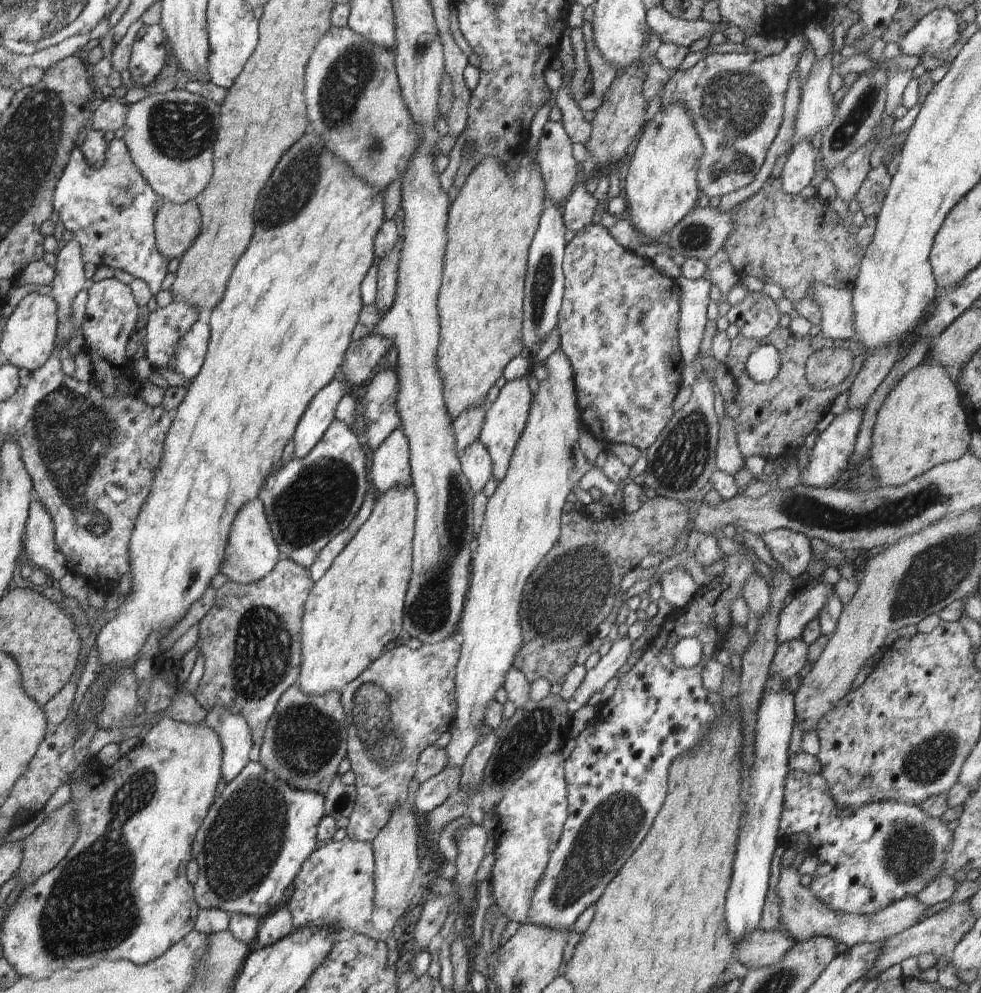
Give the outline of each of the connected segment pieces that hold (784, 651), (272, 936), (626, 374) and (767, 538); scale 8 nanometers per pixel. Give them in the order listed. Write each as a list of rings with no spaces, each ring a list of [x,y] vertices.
[[[797,638],[778,645],[771,662],[769,676],[776,675],[781,679],[788,680],[792,676],[804,673],[807,668],[808,647],[801,638]]]
[[[287,907],[277,908],[272,914],[263,918],[256,933],[254,946],[264,948],[274,944],[290,934],[295,928],[291,912]]]
[[[588,224],[576,233],[574,238],[566,245],[562,266],[565,287],[561,309],[557,318],[557,329],[561,336],[560,349],[570,359],[570,364],[573,368],[579,420],[583,427],[602,444],[605,444],[604,442],[616,442],[616,444],[622,442],[622,444],[632,444],[632,446],[643,452],[650,448],[651,444],[654,444],[654,441],[670,422],[671,416],[675,413],[674,409],[672,409],[672,402],[674,402],[676,394],[682,388],[681,372],[684,366],[682,365],[682,357],[679,351],[677,331],[680,312],[679,300],[681,297],[679,284],[675,279],[664,276],[657,268],[654,268],[652,260],[637,256],[634,251],[622,248],[602,224]]]
[[[774,529],[760,536],[775,562],[790,576],[798,578],[807,570],[813,553],[810,539],[805,534],[788,529]]]

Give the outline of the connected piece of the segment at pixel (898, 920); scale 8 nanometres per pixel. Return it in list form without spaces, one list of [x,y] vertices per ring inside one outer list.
[[[791,865],[790,869],[786,866],[786,871],[784,871],[775,888],[781,900],[780,924],[796,940],[826,936],[838,943],[843,942],[849,947],[858,943],[888,939],[923,921],[928,910],[928,907],[920,902],[918,897],[904,897],[902,900],[893,902],[871,915],[840,914],[821,903],[808,887],[802,886],[800,877],[797,869],[793,871]]]

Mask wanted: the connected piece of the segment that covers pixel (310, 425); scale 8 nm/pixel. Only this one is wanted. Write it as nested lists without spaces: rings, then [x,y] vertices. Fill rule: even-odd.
[[[332,379],[308,403],[298,421],[294,433],[294,457],[304,458],[335,419],[335,410],[340,399],[349,392],[345,382]]]

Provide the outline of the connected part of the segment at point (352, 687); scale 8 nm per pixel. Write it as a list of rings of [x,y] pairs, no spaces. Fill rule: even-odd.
[[[454,635],[445,638],[442,642],[433,645],[422,645],[420,648],[412,650],[406,645],[393,647],[391,650],[383,652],[376,660],[370,663],[370,666],[366,668],[356,680],[349,682],[344,688],[342,688],[341,703],[345,708],[347,715],[347,756],[350,760],[351,769],[355,774],[355,787],[357,790],[355,805],[353,811],[349,816],[349,823],[346,828],[347,837],[355,841],[364,841],[370,843],[376,838],[381,828],[385,827],[385,824],[389,821],[390,815],[394,811],[397,811],[402,807],[410,807],[408,800],[408,783],[415,776],[417,769],[418,759],[420,753],[429,746],[435,745],[436,740],[448,731],[453,724],[453,717],[457,709],[456,691],[455,691],[455,674],[457,671],[457,664],[461,655],[461,645],[456,642]]]

